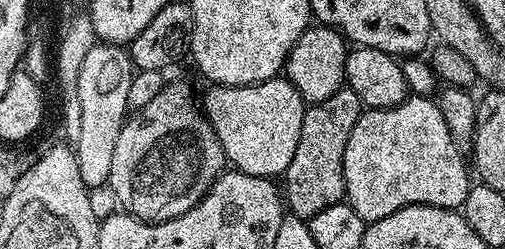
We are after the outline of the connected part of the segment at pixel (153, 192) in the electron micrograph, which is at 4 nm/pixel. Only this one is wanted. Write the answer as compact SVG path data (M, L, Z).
M174 81L167 82L156 97L144 105L140 114L137 116L138 124L133 127L133 122L128 121L120 129L120 137L116 137L116 150L112 153L112 169L110 170L109 187L112 189L117 199L117 206L121 208L127 215L135 215L137 219L142 219L145 223L163 223L172 217L180 217L180 213L188 213L188 209L195 207L202 198L208 193L210 186L215 183L218 176L222 174L224 168L227 166L228 160L224 149L220 145L220 141L216 137L216 133L212 129L212 125L206 120L205 114L200 106L199 100L194 99L194 95L182 83L174 83Z

